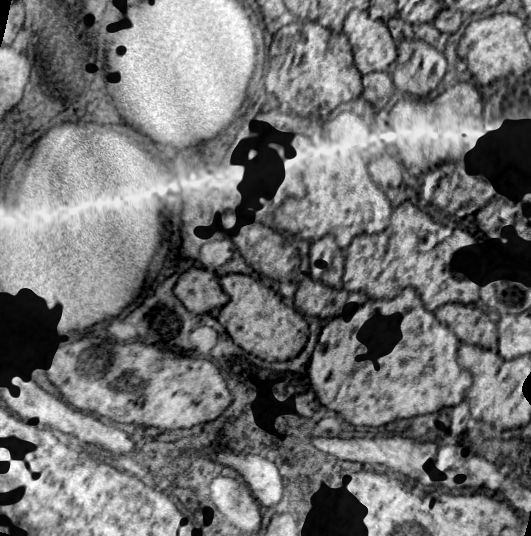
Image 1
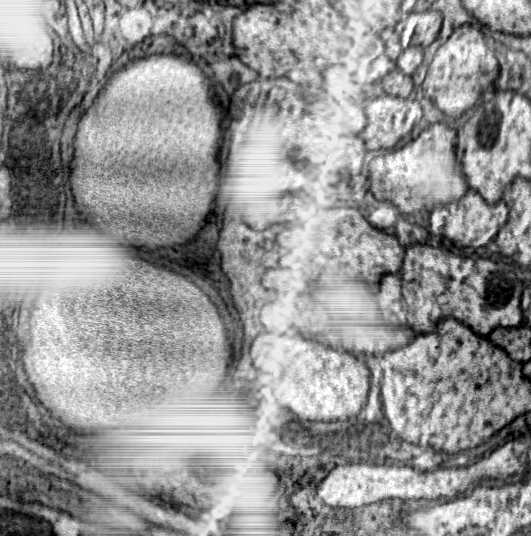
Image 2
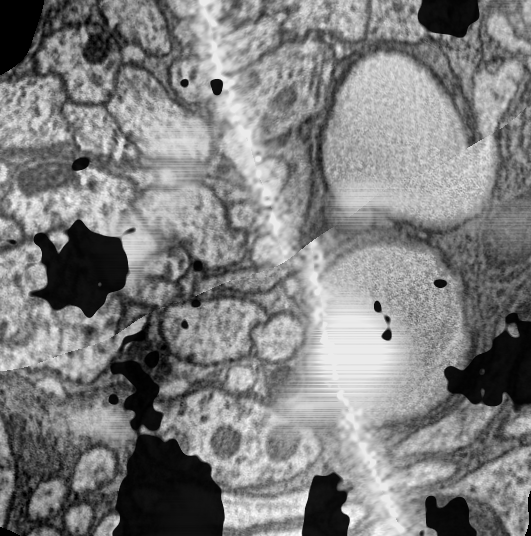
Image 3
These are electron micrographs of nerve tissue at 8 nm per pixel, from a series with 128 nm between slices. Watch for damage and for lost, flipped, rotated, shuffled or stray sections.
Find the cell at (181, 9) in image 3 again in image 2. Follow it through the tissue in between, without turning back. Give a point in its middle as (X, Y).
(423, 28)

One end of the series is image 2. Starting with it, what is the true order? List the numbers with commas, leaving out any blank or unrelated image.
2, 1, 3

